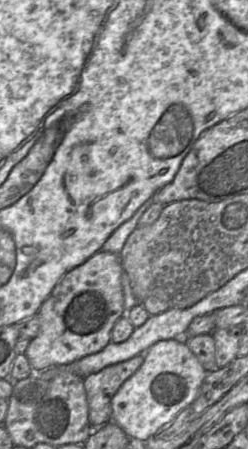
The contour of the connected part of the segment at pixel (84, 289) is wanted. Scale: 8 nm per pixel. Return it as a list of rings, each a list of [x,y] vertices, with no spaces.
[[[100,250],[58,281],[36,315],[40,329],[30,340],[25,355],[34,372],[69,364],[102,350],[111,342],[116,321],[125,315],[120,255]]]

